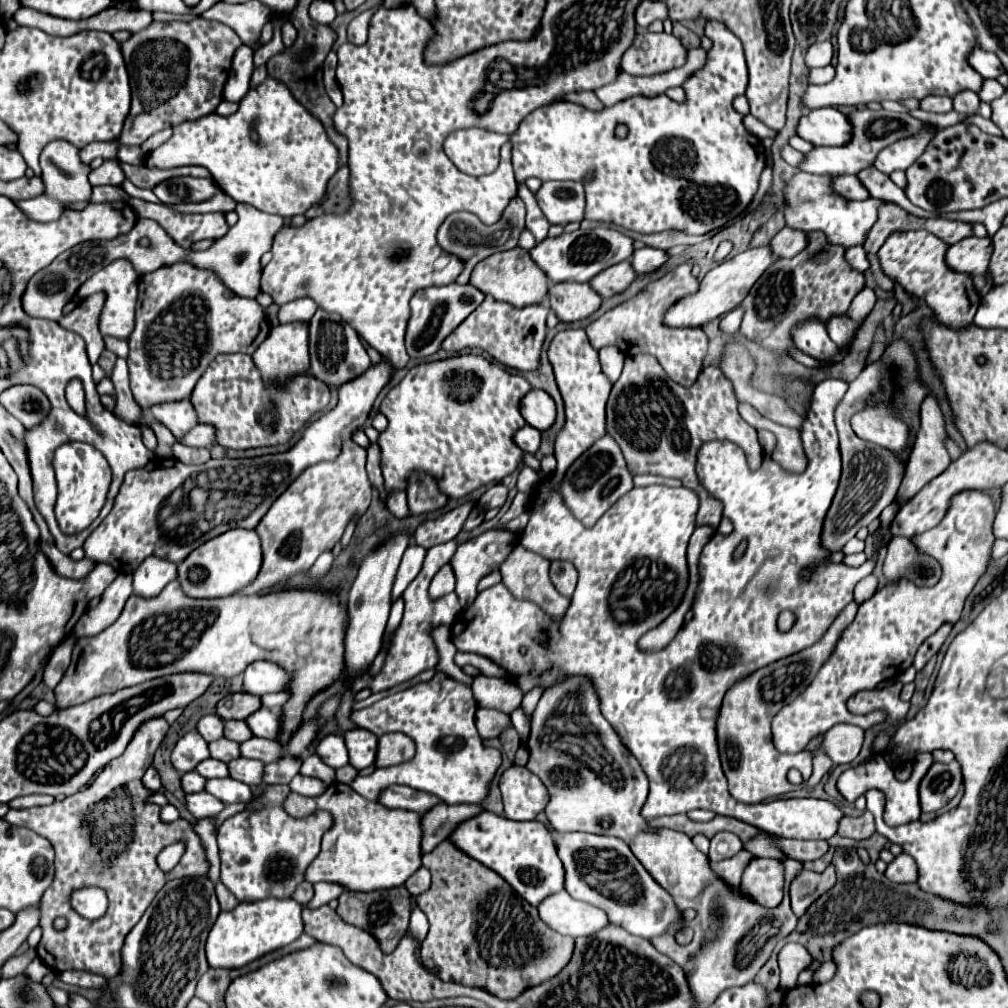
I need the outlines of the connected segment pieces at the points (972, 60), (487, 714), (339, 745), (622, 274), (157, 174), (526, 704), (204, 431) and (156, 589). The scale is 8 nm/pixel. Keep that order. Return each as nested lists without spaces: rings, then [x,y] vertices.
[[[974,45],[974,49],[968,55],[968,65],[978,71],[984,79],[996,79],[998,75],[1004,73],[1004,67],[1000,59],[994,53],[988,53],[980,49],[980,45]]]
[[[478,709],[476,727],[484,741],[494,739],[494,737],[500,737],[510,727],[510,717],[494,709]]]
[[[326,735],[324,739],[320,739],[320,743],[316,745],[316,755],[320,755],[322,761],[332,769],[348,765],[348,751],[342,735]]]
[[[620,261],[620,265],[612,265],[608,269],[604,269],[604,273],[592,277],[590,287],[600,293],[600,297],[612,297],[620,291],[624,291],[632,279],[634,279],[634,269],[630,265],[630,261]]]
[[[120,163],[126,179],[130,179],[136,187],[142,189],[152,189],[160,181],[180,177],[180,175],[190,175],[190,177],[210,177],[210,171],[204,167],[174,167],[174,169],[148,169],[148,167],[134,167],[128,163]]]
[[[536,687],[536,689],[532,689],[530,693],[524,695],[524,699],[522,699],[522,709],[524,709],[524,713],[526,713],[528,717],[534,713],[534,709],[536,709],[536,705],[538,705],[538,701],[540,701],[540,695],[542,695],[542,689],[540,689],[540,687]]]
[[[196,425],[194,429],[190,429],[186,433],[184,439],[180,439],[180,443],[188,445],[188,447],[210,447],[214,441],[214,429],[208,425]]]
[[[148,557],[132,575],[136,595],[156,597],[170,581],[176,579],[176,565],[160,557]]]

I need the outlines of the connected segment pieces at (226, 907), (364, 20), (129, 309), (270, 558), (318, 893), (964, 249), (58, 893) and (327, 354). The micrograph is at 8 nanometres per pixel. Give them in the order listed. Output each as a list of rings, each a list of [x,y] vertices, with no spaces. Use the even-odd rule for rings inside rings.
[[[216,883],[216,897],[218,897],[218,903],[220,903],[220,909],[222,911],[230,911],[238,903],[236,897],[222,883]]]
[[[378,7],[360,13],[360,15],[350,23],[350,27],[348,27],[348,35],[350,35],[350,41],[352,41],[352,43],[356,43],[356,45],[364,45],[364,43],[360,43],[360,41],[364,41],[364,35],[368,37],[368,23],[370,23],[370,17],[372,17],[372,13],[376,12],[376,9],[378,9]]]
[[[116,261],[116,263],[110,263],[108,267],[104,267],[102,271],[98,271],[96,277],[90,277],[80,287],[80,291],[76,293],[76,299],[86,299],[92,293],[106,291],[106,305],[104,305],[102,317],[100,317],[100,331],[102,331],[102,335],[114,335],[118,339],[126,339],[132,333],[135,325],[138,281],[139,276],[137,277],[135,270],[132,269],[132,265],[128,261]]]
[[[348,439],[334,461],[310,465],[304,473],[300,473],[300,477],[296,477],[294,485],[288,485],[254,529],[262,543],[264,561],[256,581],[240,589],[240,595],[260,593],[264,587],[284,581],[298,571],[310,569],[322,551],[332,549],[340,541],[350,517],[354,513],[362,515],[370,505],[372,485],[364,465],[366,449]]]
[[[316,883],[314,885],[314,897],[312,897],[312,901],[304,903],[302,907],[310,907],[310,909],[322,907],[322,905],[326,905],[332,899],[338,899],[340,893],[344,893],[344,889],[340,889],[340,885],[334,885],[334,883]]]
[[[968,237],[956,245],[950,245],[946,249],[944,261],[952,271],[970,275],[978,295],[984,295],[992,287],[992,279],[988,275],[990,253],[992,253],[992,241],[988,237],[986,239]]]
[[[164,717],[146,721],[138,729],[136,737],[132,737],[128,749],[118,759],[110,761],[86,791],[78,791],[72,797],[54,801],[48,807],[32,807],[20,811],[10,809],[4,817],[10,825],[20,825],[36,831],[54,847],[56,873],[52,885],[44,891],[42,897],[40,927],[44,935],[36,951],[38,957],[56,973],[68,969],[82,969],[98,973],[102,977],[114,977],[120,973],[120,949],[126,935],[140,921],[156,893],[168,883],[170,873],[164,873],[156,863],[158,853],[166,845],[178,841],[184,841],[186,845],[186,851],[176,865],[176,877],[204,875],[208,871],[200,837],[192,831],[192,825],[182,819],[174,823],[162,823],[160,807],[148,805],[144,801],[152,793],[144,789],[142,775],[152,765],[152,757],[164,741],[168,729],[170,725]],[[84,885],[96,885],[108,893],[110,907],[102,919],[88,921],[70,907],[70,893],[76,887]],[[60,915],[68,919],[66,931],[56,931],[52,927],[52,921]]]
[[[322,309],[316,311],[308,325],[308,341],[310,341],[310,371],[314,377],[324,381],[326,385],[344,385],[346,381],[358,377],[372,365],[364,345],[358,339],[358,333],[336,313],[326,313]]]

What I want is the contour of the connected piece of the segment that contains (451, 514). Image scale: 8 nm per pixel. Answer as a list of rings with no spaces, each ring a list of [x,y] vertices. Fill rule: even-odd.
[[[472,501],[468,503],[462,503],[460,507],[440,515],[438,519],[434,521],[424,521],[416,531],[414,531],[414,543],[422,545],[424,549],[430,549],[434,547],[436,543],[444,543],[444,541],[450,541],[454,539],[460,531],[462,531],[462,525],[466,521],[466,517],[470,515],[470,509],[474,507]]]

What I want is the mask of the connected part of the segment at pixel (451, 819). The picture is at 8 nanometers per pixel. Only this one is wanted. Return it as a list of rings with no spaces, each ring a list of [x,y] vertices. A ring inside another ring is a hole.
[[[436,803],[430,811],[426,811],[420,819],[424,829],[422,837],[422,853],[430,853],[438,843],[442,843],[458,823],[478,815],[482,807],[478,805],[448,805]]]

